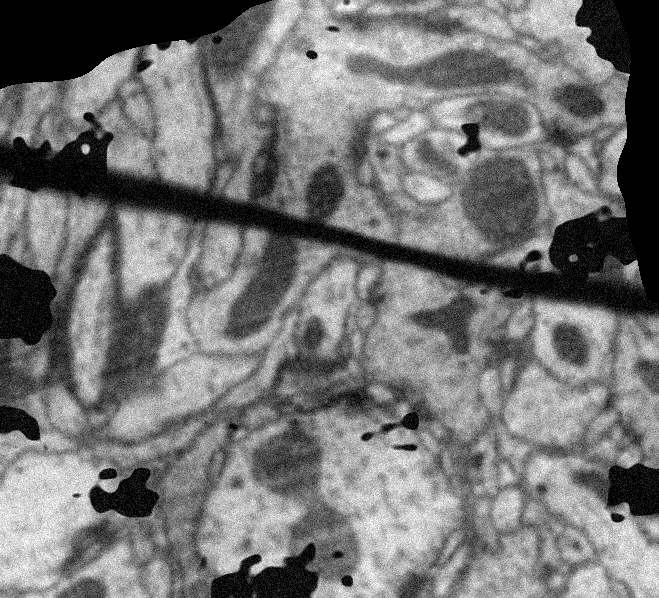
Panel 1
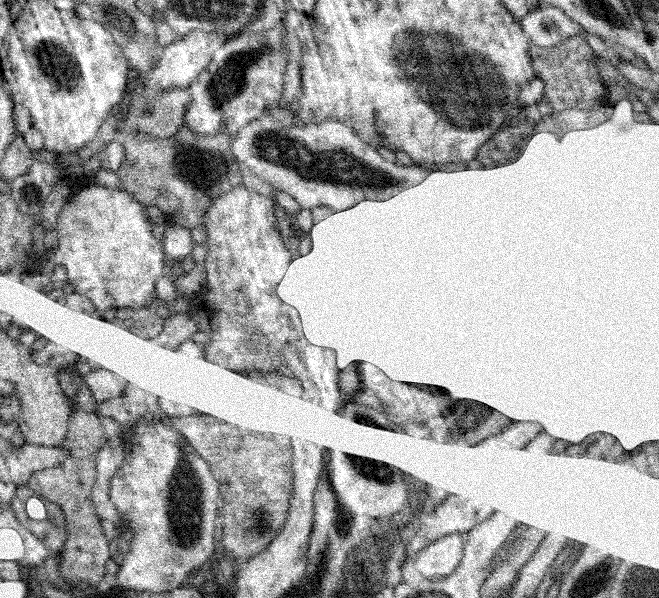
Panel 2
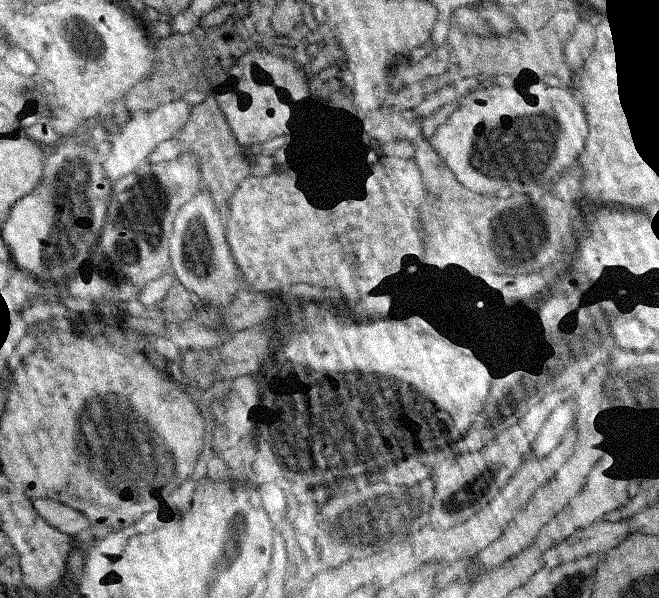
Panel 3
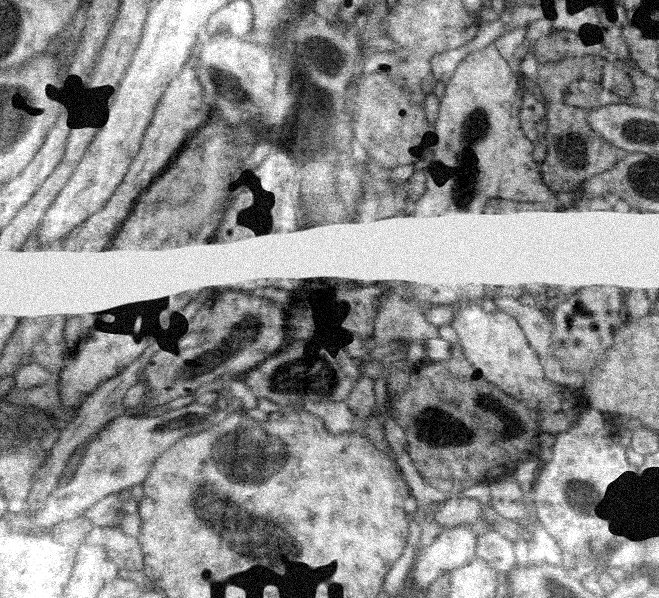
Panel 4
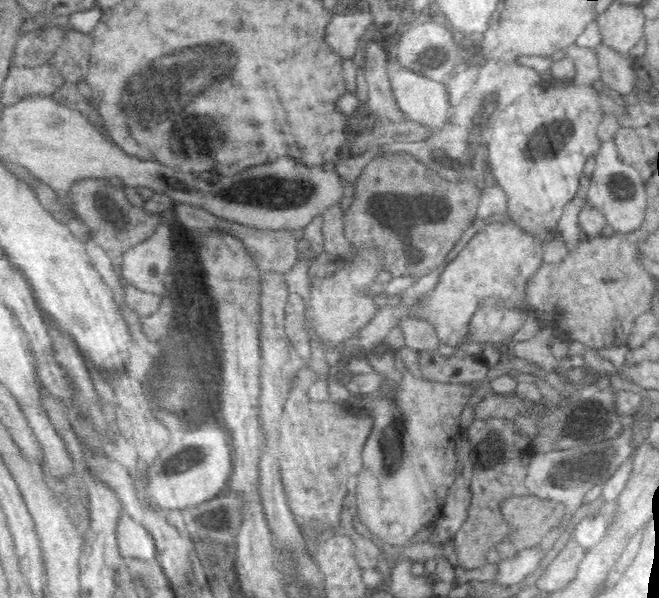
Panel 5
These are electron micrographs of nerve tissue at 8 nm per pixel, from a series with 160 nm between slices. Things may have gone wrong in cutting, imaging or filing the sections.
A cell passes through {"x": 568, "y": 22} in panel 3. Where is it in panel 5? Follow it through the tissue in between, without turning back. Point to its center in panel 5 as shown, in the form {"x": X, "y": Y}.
{"x": 499, "y": 455}

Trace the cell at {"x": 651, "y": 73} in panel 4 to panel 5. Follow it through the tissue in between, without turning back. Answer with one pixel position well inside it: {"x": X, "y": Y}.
{"x": 560, "y": 573}

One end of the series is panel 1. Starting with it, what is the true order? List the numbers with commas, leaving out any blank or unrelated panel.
1, 4, 5, 2, 3

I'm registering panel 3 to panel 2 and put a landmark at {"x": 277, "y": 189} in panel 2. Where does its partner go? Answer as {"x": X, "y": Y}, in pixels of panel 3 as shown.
{"x": 234, "y": 263}

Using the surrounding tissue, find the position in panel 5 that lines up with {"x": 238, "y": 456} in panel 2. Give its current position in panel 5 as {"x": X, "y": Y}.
{"x": 336, "y": 444}

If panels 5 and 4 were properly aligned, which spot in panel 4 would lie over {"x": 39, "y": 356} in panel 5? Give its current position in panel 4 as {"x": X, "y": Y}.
{"x": 110, "y": 201}

